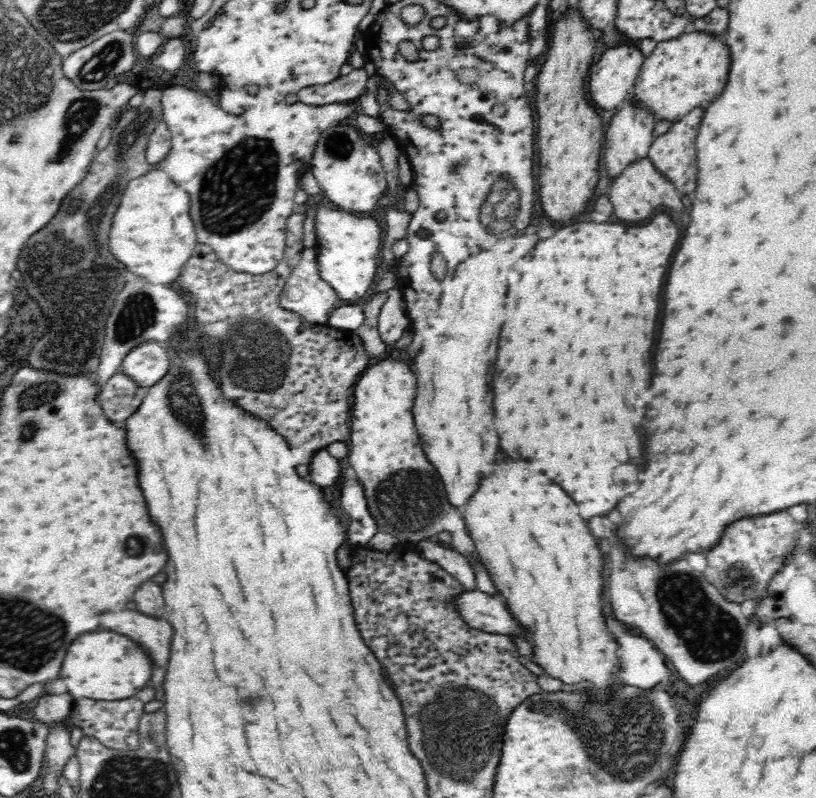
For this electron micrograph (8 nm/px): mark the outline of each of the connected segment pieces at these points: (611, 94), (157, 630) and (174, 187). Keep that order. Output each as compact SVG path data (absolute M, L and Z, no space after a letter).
M631 40L604 50L589 74L593 100L603 109L614 109L629 98L644 61L639 43Z
M138 610L102 612L96 616L96 620L102 628L126 634L132 640L140 642L142 646L148 646L148 650L152 650L152 658L156 658L156 664L164 664L168 660L172 626L166 620L150 618Z
M158 166L132 180L124 190L113 220L110 234L112 254L136 275L168 285L174 282L199 243L190 214L190 198L190 191Z

